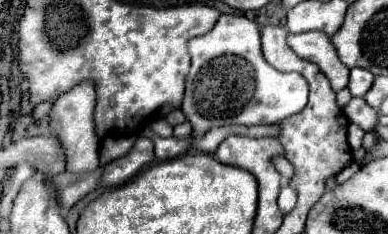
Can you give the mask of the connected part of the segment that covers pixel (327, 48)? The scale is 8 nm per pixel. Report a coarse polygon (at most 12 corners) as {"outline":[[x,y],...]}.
{"outline":[[322,31],[288,33],[298,57],[318,65],[334,91],[348,85],[350,69]]}

